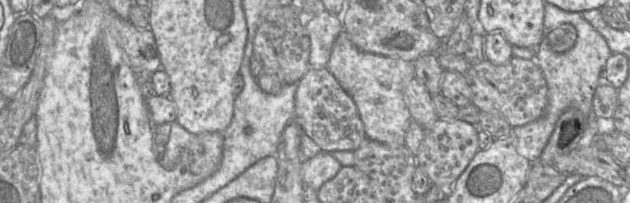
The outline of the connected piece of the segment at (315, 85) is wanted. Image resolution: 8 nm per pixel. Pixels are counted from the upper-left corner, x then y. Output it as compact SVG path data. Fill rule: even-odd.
M309 68L298 81L294 119L324 152L355 151L367 138L352 97L326 68Z

